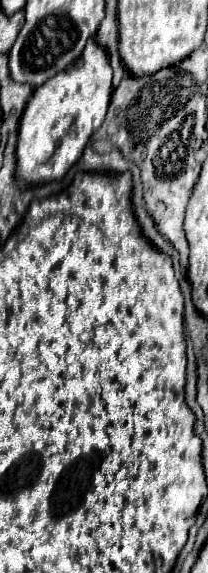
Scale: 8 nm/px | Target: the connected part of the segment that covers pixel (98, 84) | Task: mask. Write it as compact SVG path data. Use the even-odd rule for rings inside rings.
M91 37L83 55L37 87L25 107L19 125L17 143L17 175L25 183L61 181L65 173L77 163L91 135L101 127L111 99L111 65L105 49Z

